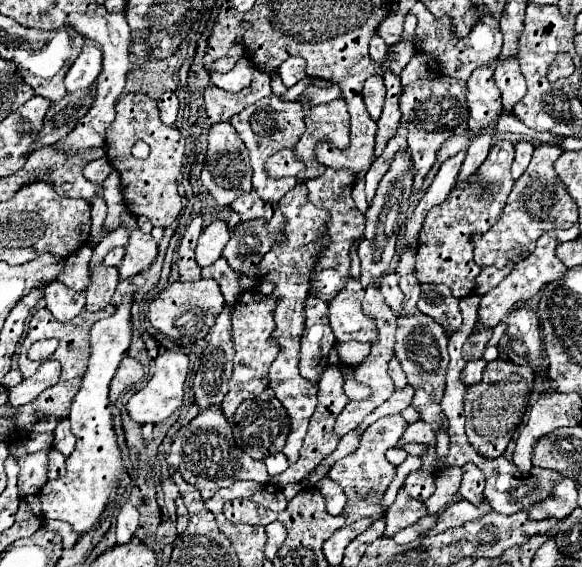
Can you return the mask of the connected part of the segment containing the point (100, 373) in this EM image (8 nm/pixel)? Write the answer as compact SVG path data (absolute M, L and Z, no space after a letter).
M125 297L117 307L113 317L101 319L91 329L91 357L89 369L83 377L79 393L71 403L71 431L77 437L75 451L65 459L65 475L49 479L41 491L41 507L47 519L57 519L69 523L77 533L87 533L107 509L111 493L117 489L123 465L121 451L117 447L117 437L113 431L113 415L109 405L109 383L131 343L131 299Z

